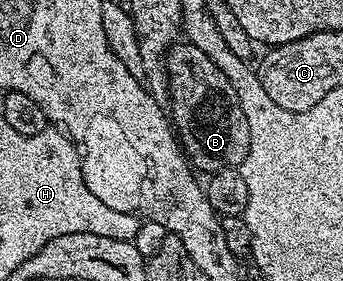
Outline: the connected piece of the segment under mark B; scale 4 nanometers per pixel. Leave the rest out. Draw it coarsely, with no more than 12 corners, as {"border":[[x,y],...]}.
{"border":[[201,47],[167,52],[169,120],[203,175],[242,166],[249,123]]}

